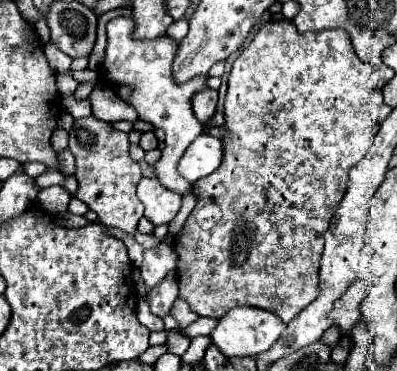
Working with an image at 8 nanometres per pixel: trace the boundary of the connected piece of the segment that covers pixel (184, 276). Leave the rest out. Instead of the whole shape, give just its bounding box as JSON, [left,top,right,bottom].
[174,20,380,324]

